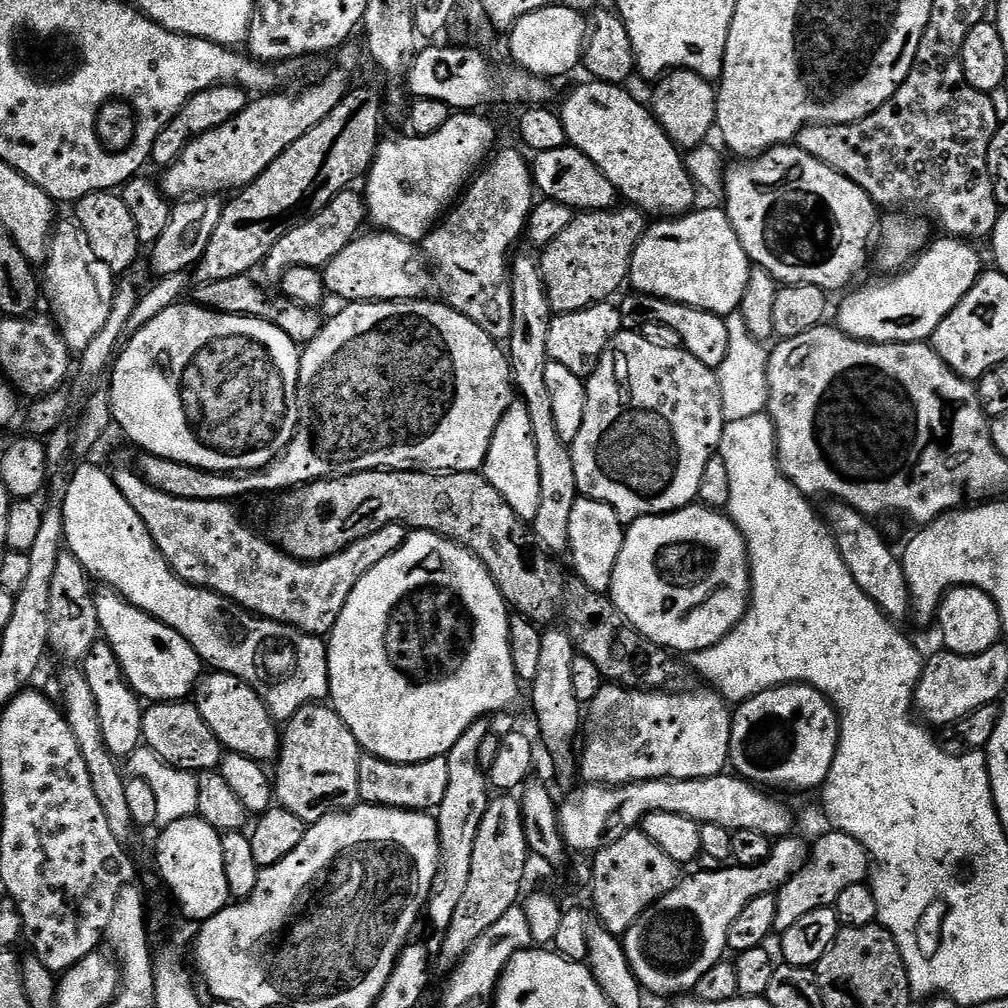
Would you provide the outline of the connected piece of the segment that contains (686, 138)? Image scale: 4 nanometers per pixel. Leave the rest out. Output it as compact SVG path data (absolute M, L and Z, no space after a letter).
M674 68L655 81L650 111L677 148L689 150L709 139L716 128L716 94L713 81L685 68Z

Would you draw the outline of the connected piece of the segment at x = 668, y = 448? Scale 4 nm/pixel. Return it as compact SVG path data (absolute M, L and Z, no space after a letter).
M636 330L620 331L608 343L604 353L600 355L598 366L586 380L588 393L586 394L586 410L582 418L582 426L575 438L570 441L577 493L589 500L606 502L606 506L615 510L622 522L641 520L644 516L667 516L668 513L676 512L679 508L689 507L699 497L702 470L706 470L706 462L710 462L717 455L726 423L722 414L720 377L717 369L702 366L702 362L698 362L698 358L694 358L694 354L687 352L683 346L671 348L668 344L655 344L654 341L639 336L640 334Z

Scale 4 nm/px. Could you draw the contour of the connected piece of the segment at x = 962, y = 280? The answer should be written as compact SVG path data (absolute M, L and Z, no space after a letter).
M933 239L909 267L891 278L884 278L881 284L868 284L857 292L849 291L849 296L840 304L840 313L835 320L840 331L855 340L868 340L871 344L919 344L931 338L942 318L946 318L946 314L950 314L950 310L954 310L954 306L958 306L958 302L962 302L966 293L976 285L982 271L980 256L972 249L975 247L969 241L943 239Z

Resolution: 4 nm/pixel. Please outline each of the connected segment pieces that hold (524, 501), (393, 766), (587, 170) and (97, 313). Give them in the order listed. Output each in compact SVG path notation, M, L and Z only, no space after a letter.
M523 402L509 403L501 414L489 440L482 474L490 486L494 486L494 490L506 498L506 506L510 506L520 520L531 522L535 518L540 501L538 450L534 446L534 426L530 426L530 414Z
M361 755L358 762L358 790L365 804L377 804L383 808L404 808L408 812L428 812L440 807L442 798L446 798L446 781L450 778L447 756L435 756L417 764L399 764L383 760L377 756Z
M565 146L535 153L531 157L530 167L539 195L560 202L562 206L580 212L604 212L617 203L618 193L610 178L606 178L606 174L602 174L602 170L598 170L598 166L594 166L594 162L590 162L590 158L576 148Z
M75 219L63 220L53 227L48 242L48 258L42 265L42 296L52 307L51 319L59 328L66 346L74 354L79 354L94 342L98 330L106 326L118 280L110 266L94 254L86 230L82 230Z

